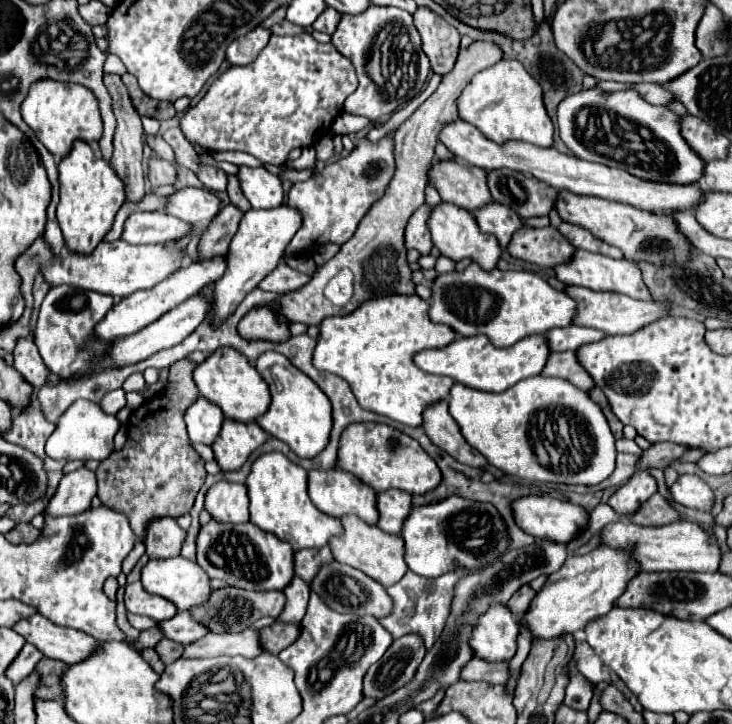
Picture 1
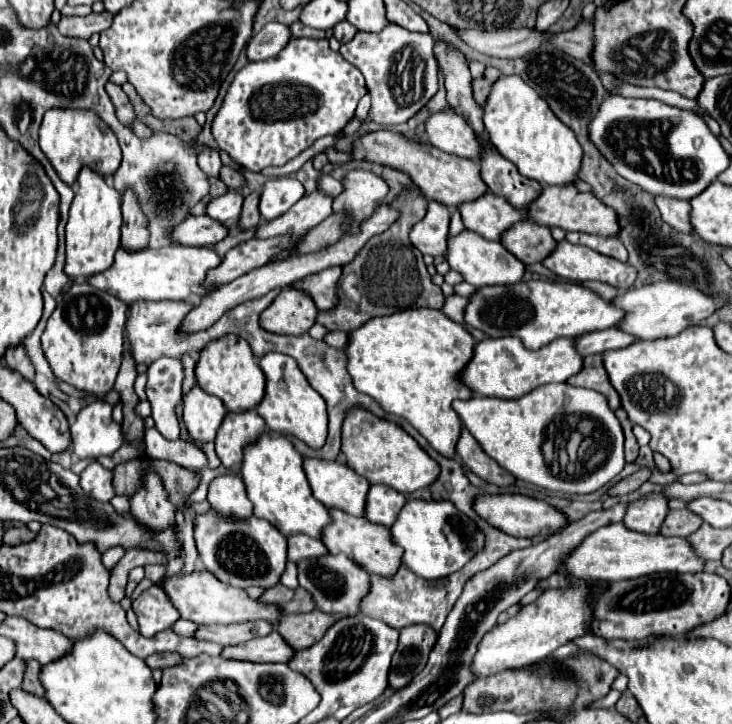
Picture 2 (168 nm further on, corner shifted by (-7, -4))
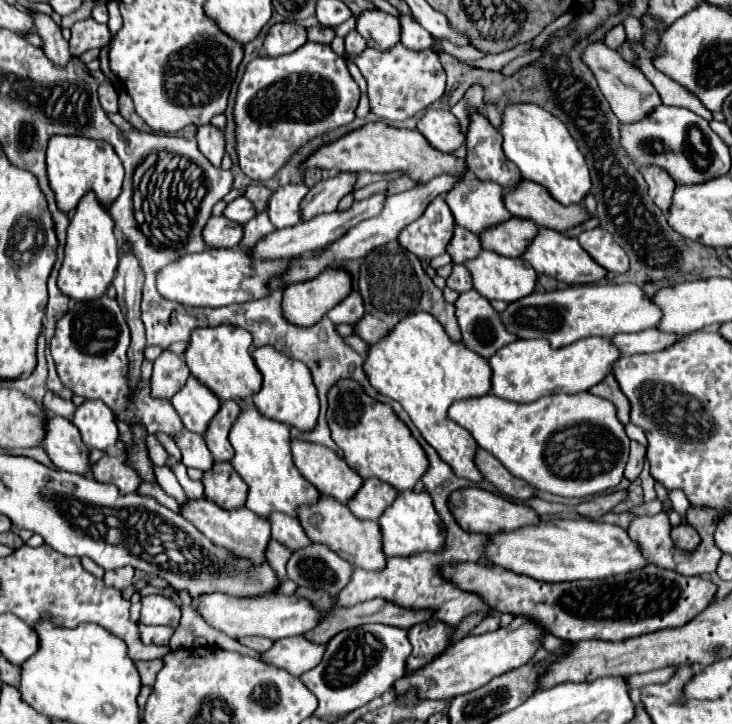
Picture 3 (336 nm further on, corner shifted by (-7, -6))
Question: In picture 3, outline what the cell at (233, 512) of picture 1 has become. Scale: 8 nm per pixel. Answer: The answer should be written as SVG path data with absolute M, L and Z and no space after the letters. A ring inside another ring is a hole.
M216 463L202 477L204 495L224 509L240 509L246 505L248 487L230 463Z

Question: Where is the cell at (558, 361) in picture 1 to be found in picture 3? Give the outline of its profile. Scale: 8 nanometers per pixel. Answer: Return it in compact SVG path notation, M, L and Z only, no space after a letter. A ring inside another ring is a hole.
M608 373L596 387L590 389L592 395L598 395L598 397L604 397L608 401L612 401L616 405L616 411L618 411L618 419L628 425L628 415L630 415L630 403L628 399L624 397L624 393L620 391L616 379L612 373Z

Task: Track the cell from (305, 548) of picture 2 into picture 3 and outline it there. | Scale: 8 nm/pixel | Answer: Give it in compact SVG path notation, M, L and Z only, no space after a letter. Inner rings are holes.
M272 513L270 515L270 523L272 523L272 537L280 543L284 543L286 547L290 547L290 551L296 551L300 547L308 547L312 541L308 539L308 535L304 533L304 529L300 527L298 519L286 517L284 513Z

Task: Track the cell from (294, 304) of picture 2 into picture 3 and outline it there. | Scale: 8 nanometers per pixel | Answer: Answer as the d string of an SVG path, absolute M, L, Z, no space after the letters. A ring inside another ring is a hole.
M326 269L318 277L284 289L284 317L296 327L312 327L326 311L350 291L350 275L342 269Z

